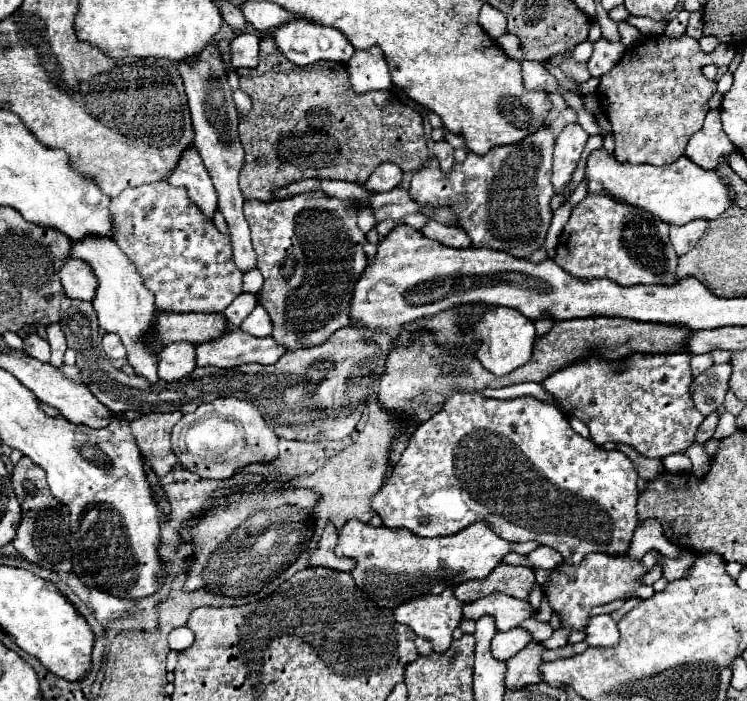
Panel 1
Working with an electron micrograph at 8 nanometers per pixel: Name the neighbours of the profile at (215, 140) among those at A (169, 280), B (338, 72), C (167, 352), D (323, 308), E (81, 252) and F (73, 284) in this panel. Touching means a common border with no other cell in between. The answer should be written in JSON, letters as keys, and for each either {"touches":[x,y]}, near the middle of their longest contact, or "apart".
{"A":{"touches":[232,255]},"B":{"touches":[244,159]},"C":"apart","D":{"touches":[250,233]},"E":"apart","F":"apart"}

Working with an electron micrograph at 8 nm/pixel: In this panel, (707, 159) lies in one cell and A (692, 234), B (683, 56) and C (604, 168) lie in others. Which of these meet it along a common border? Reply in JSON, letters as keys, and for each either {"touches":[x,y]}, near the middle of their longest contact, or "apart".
{"A":"apart","B":{"touches":[695,132]},"C":{"touches":[696,163]}}

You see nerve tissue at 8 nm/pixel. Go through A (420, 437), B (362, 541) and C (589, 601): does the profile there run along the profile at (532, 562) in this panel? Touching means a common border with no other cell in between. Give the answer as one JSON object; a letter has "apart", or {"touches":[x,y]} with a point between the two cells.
{"A":{"touches":[554,548]},"B":{"touches":[504,555]},"C":{"touches":[556,565]}}

